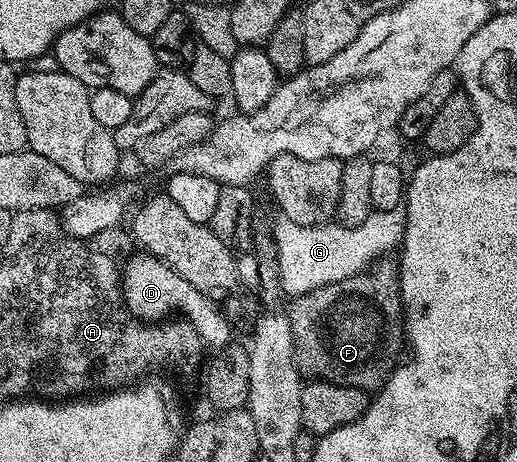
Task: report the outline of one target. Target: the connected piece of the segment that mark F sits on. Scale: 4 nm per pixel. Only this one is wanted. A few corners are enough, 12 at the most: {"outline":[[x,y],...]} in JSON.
{"outline":[[398,268],[288,306],[306,380],[377,392],[403,345]]}

